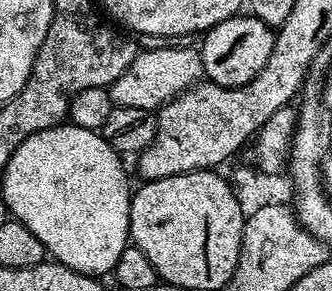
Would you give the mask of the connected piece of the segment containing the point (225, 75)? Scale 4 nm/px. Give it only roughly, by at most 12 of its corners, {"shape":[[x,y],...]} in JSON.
{"shape":[[255,16],[202,34],[203,77],[249,83],[273,55],[276,30]]}

